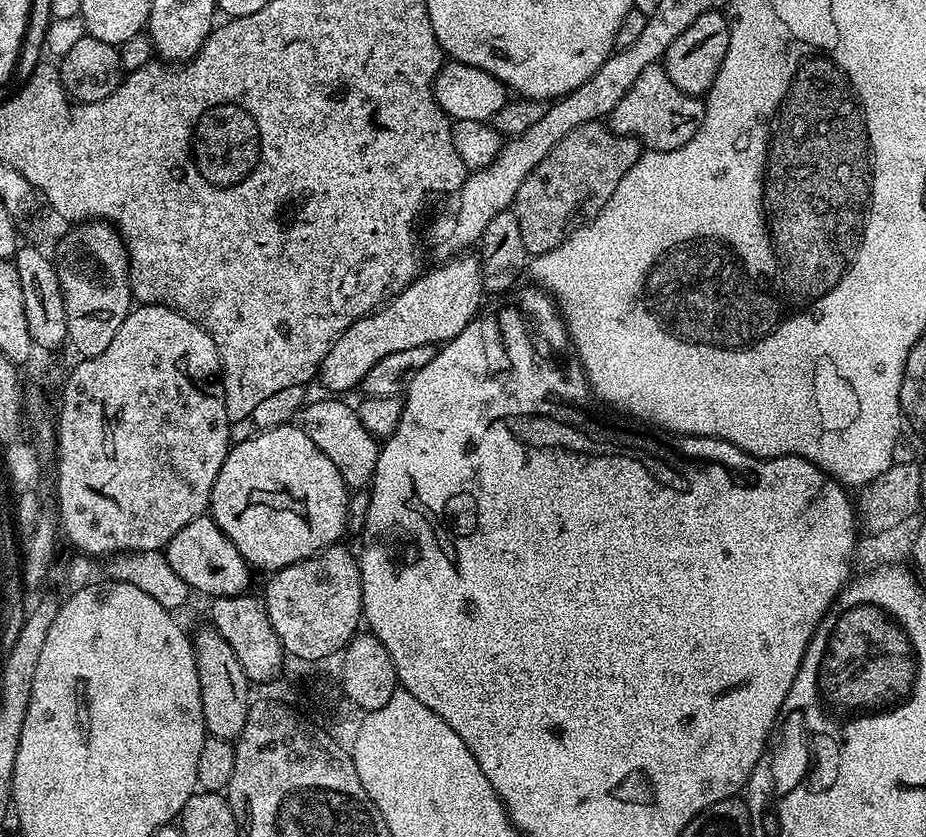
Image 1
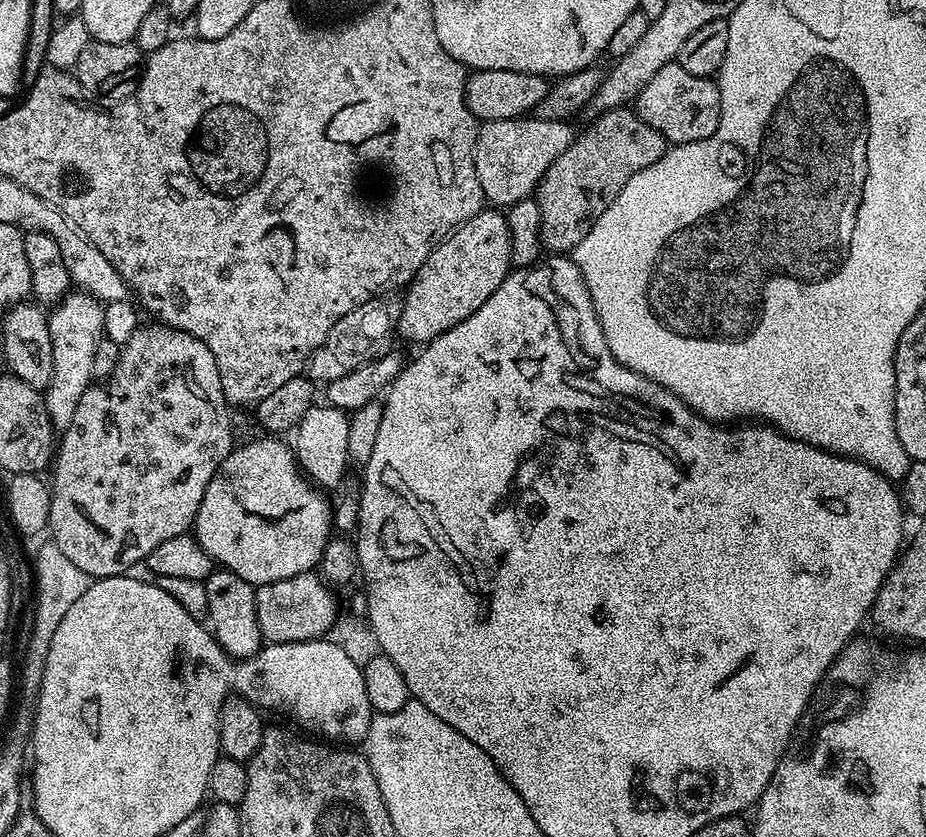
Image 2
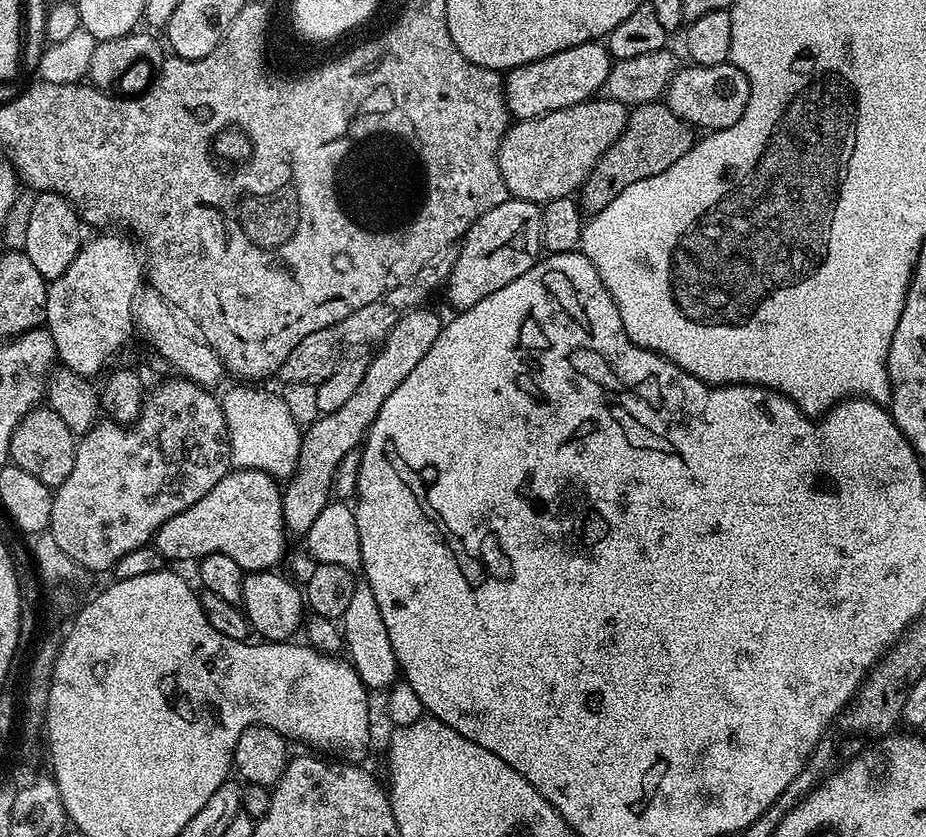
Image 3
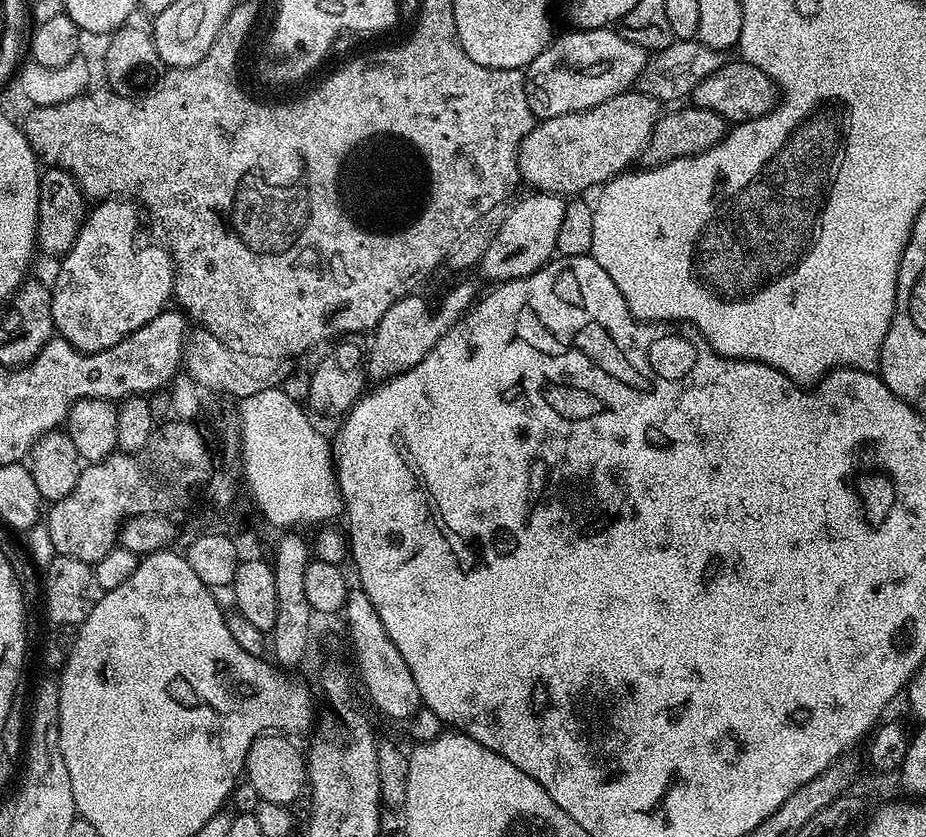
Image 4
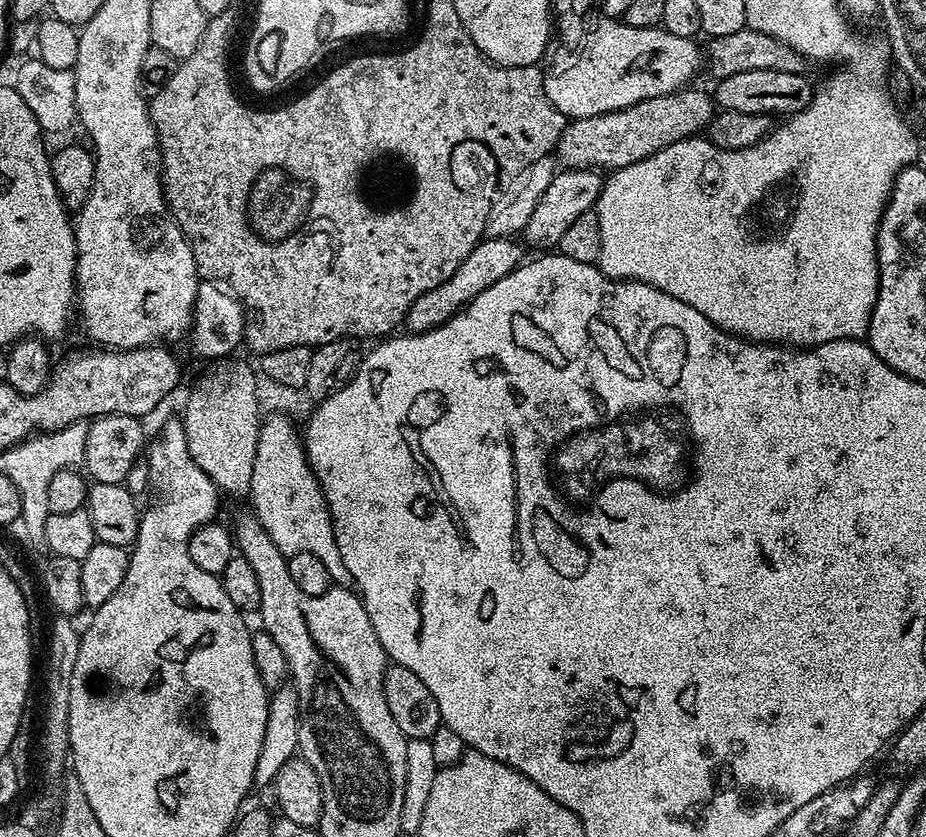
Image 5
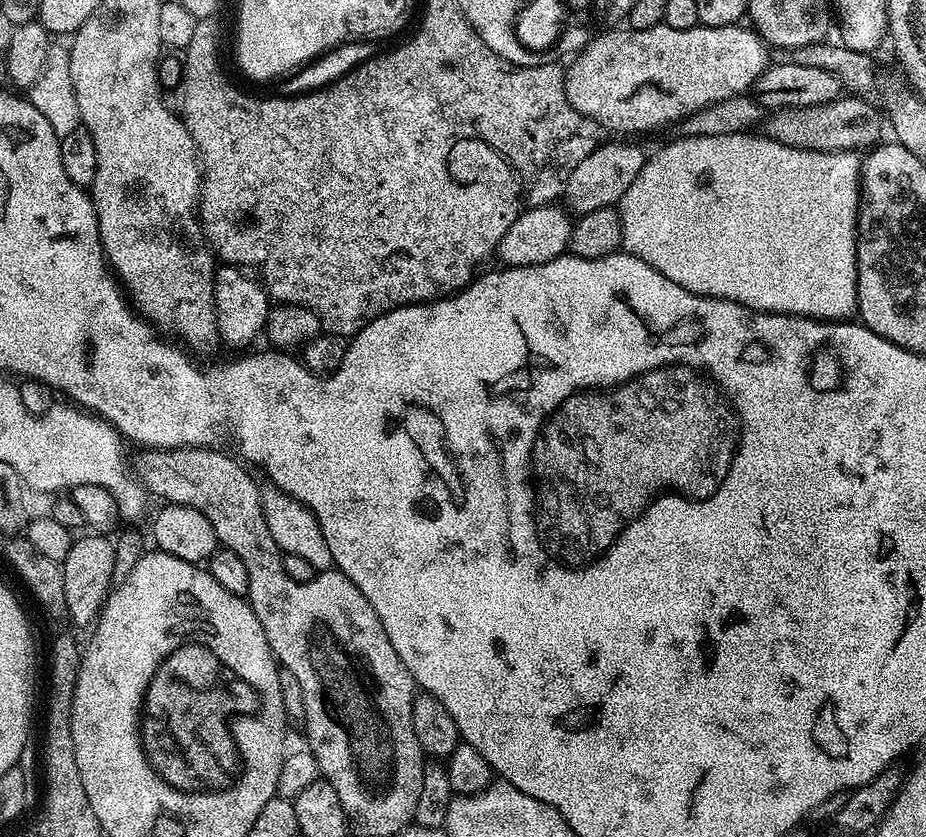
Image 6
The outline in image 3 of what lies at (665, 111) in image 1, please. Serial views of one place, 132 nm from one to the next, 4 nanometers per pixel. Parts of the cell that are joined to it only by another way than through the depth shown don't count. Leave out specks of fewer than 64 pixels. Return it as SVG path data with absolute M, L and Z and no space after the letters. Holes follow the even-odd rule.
M731 62L687 67L681 67L668 84L666 103L671 112L678 114L678 118L682 118L696 130L720 132L724 128L734 126L734 122L742 118L742 110L746 110L750 94L746 74L742 74L742 70L738 70Z

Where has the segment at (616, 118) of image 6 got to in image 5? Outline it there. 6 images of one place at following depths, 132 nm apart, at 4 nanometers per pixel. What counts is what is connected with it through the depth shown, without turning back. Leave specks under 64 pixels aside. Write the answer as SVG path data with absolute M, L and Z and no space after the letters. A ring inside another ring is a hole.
M565 10L558 17L558 36L560 45L553 47L548 68L543 69L546 98L566 118L581 120L594 114L606 114L646 102L646 98L658 98L662 94L678 92L689 87L702 64L702 48L693 38L677 38L664 28L635 28L624 23L623 19L611 16L578 14L574 10Z

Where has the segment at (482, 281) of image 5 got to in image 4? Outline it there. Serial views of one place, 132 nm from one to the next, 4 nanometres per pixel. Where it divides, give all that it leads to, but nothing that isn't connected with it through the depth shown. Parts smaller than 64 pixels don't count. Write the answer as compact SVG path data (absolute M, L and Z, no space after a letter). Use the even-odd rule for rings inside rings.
M464 280L456 284L444 296L444 301L437 308L431 308L420 294L403 296L378 322L378 326L371 333L372 349L366 352L366 372L376 382L383 382L390 376L397 376L422 362L434 346L451 328L464 316L464 313L472 307L477 299L478 291L470 281Z

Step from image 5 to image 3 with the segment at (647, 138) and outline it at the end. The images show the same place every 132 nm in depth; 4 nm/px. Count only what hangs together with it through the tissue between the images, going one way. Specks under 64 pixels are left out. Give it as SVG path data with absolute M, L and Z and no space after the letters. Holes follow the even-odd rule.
M593 98L533 120L516 120L504 133L496 155L509 197L543 206L550 200L572 196L602 154L614 146L626 126L628 114L629 109L622 102Z

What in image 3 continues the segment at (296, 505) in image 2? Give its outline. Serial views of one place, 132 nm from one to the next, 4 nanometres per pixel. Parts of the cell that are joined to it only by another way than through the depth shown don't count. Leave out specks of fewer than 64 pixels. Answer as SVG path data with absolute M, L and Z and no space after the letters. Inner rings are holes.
M236 468L230 470L206 494L206 498L198 498L194 506L182 510L182 514L174 514L170 522L162 522L162 526L156 531L154 546L160 551L165 561L192 560L199 562L204 556L210 554L226 554L226 558L234 558L238 566L244 569L245 573L266 572L277 567L276 563L284 556L284 498L281 485L268 472L257 468Z

